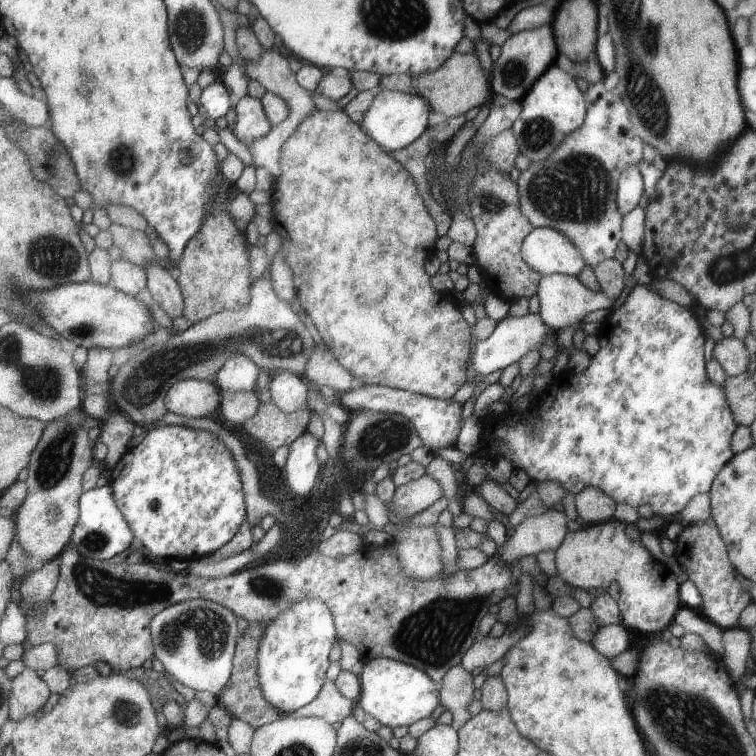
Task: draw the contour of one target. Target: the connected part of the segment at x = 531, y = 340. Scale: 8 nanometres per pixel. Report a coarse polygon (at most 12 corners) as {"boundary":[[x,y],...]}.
{"boundary":[[540,313],[509,314],[475,345],[473,374],[504,370],[539,351],[551,327]]}

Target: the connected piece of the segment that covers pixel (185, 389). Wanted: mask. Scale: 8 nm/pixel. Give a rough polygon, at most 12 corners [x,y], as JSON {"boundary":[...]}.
{"boundary":[[182,379],[166,393],[175,415],[201,419],[220,406],[208,380]]}

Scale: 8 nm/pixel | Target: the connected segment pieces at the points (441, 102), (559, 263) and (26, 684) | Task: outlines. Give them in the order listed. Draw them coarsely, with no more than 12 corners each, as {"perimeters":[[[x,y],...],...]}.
{"perimeters":[[[454,52],[415,78],[417,93],[449,121],[490,96],[476,53]],[[536,227],[521,248],[541,275],[578,277],[586,262],[565,234]],[[37,670],[13,680],[11,718],[40,715],[53,690]]]}

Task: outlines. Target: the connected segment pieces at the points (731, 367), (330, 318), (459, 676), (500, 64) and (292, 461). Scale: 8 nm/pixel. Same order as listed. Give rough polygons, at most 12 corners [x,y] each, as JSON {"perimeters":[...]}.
{"perimeters":[[[724,337],[710,345],[728,377],[746,373],[744,341]],[[344,110],[270,221],[357,383],[452,398],[472,330],[412,175]],[[462,664],[440,682],[441,704],[451,711],[452,729],[470,718],[473,677]],[[552,24],[509,36],[494,61],[496,96],[520,102],[556,63]],[[306,430],[289,446],[283,471],[295,495],[318,480],[320,440]]]}

